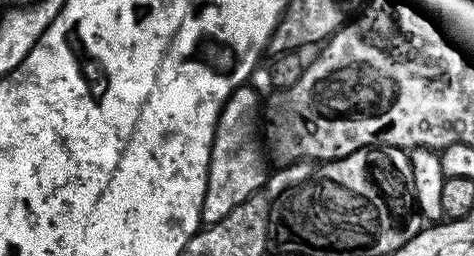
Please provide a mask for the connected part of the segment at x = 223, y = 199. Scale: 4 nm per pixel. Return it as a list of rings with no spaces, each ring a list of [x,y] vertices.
[[[245,84],[235,89],[218,116],[218,125],[214,129],[214,146],[210,148],[210,173],[206,177],[206,183],[212,183],[212,187],[206,187],[210,201],[208,207],[202,207],[203,222],[213,223],[231,216],[237,210],[234,209],[237,205],[244,204],[257,189],[259,192],[266,184],[268,168],[266,169],[265,163],[262,162],[262,149],[258,146],[257,135],[254,134],[254,120],[258,117],[258,97],[250,88],[249,84]]]

